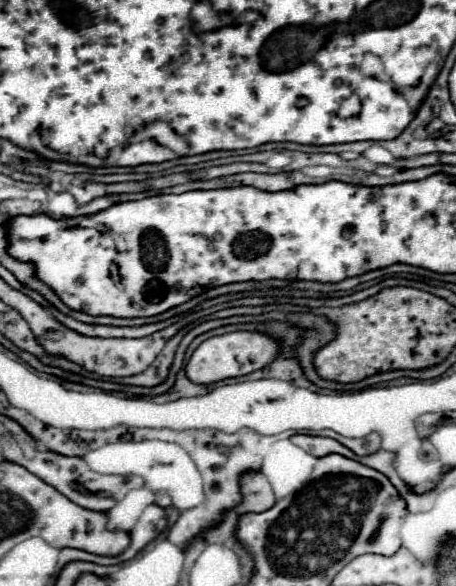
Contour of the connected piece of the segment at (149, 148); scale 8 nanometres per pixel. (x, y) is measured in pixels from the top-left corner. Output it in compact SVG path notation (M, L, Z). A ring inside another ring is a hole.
M154 140L126 144L122 156L118 158L118 166L138 166L138 164L156 164L164 160L176 158L176 152L168 150L166 146L156 144Z

